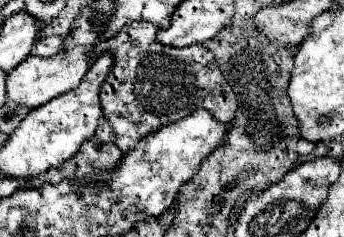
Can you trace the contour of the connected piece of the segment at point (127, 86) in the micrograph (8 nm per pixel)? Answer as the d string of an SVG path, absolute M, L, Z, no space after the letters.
M137 21L137 23L129 23L127 27L123 27L121 33L115 35L113 39L101 41L95 47L95 53L111 51L115 55L113 71L109 73L107 81L101 87L101 107L103 107L105 119L113 125L113 131L117 137L115 143L123 153L131 151L137 141L141 141L145 135L149 135L147 129L153 131L153 129L159 129L161 125L175 123L181 117L191 115L197 107L209 109L213 113L213 117L221 123L229 123L237 111L235 93L229 87L229 83L225 83L225 77L221 75L221 69L217 67L213 53L201 43L193 43L193 45L181 47L181 49L167 47L157 41L159 31L161 31L161 27L155 27L153 23Z

